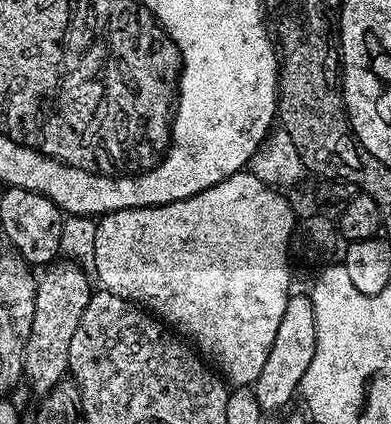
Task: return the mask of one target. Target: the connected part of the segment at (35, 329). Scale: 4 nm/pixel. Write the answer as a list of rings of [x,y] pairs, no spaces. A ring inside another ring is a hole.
[[[57,260],[44,267],[43,273],[37,278],[37,295],[35,296],[35,320],[31,320],[31,336],[27,336],[25,349],[24,381],[29,382],[37,396],[44,396],[62,382],[69,369],[69,349],[71,336],[75,336],[75,328],[79,328],[79,319],[83,317],[83,308],[87,308],[91,287],[89,278],[82,267],[72,260]]]

